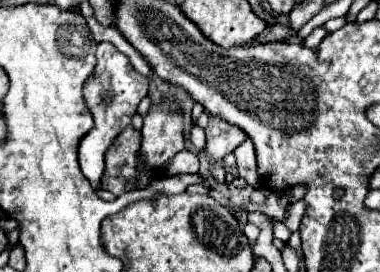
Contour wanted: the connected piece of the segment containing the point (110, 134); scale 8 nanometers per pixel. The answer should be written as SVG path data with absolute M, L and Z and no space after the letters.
M100 42L96 58L98 64L84 88L84 100L86 108L90 108L90 114L94 116L94 128L86 136L82 136L78 144L80 168L92 184L92 188L100 188L100 178L104 172L104 154L108 146L132 122L132 116L136 114L136 106L140 104L140 100L148 96L148 80L134 70L130 60L120 50L116 50L114 44Z

